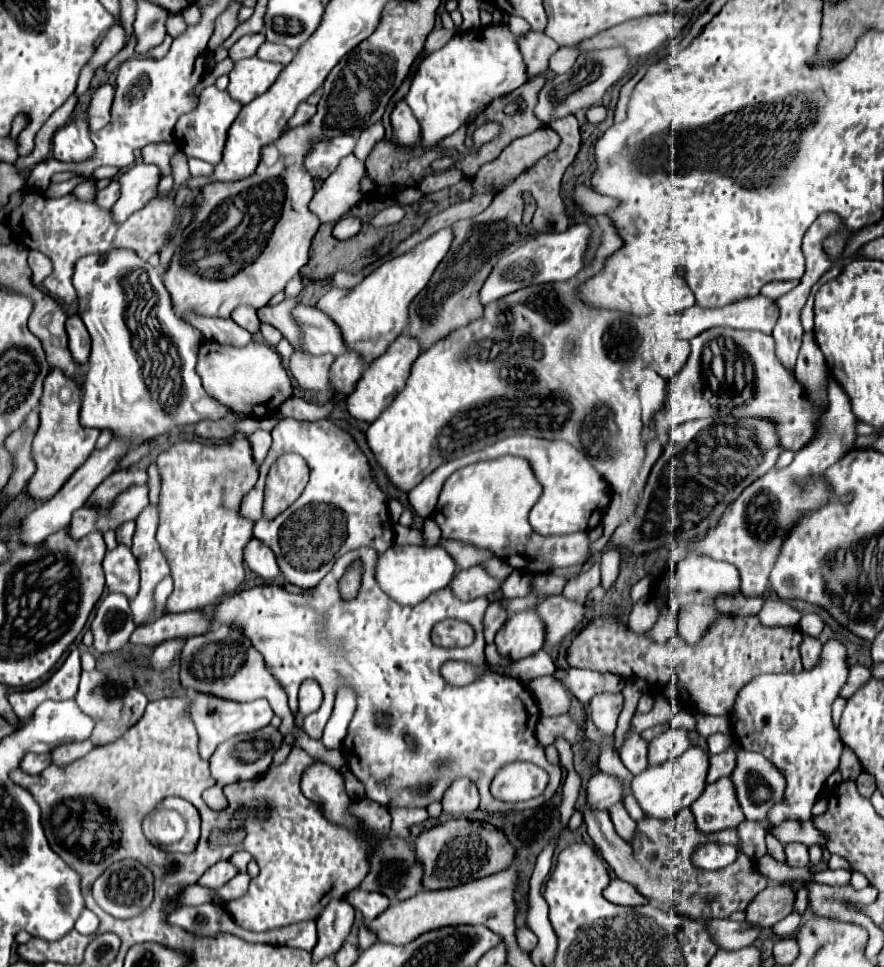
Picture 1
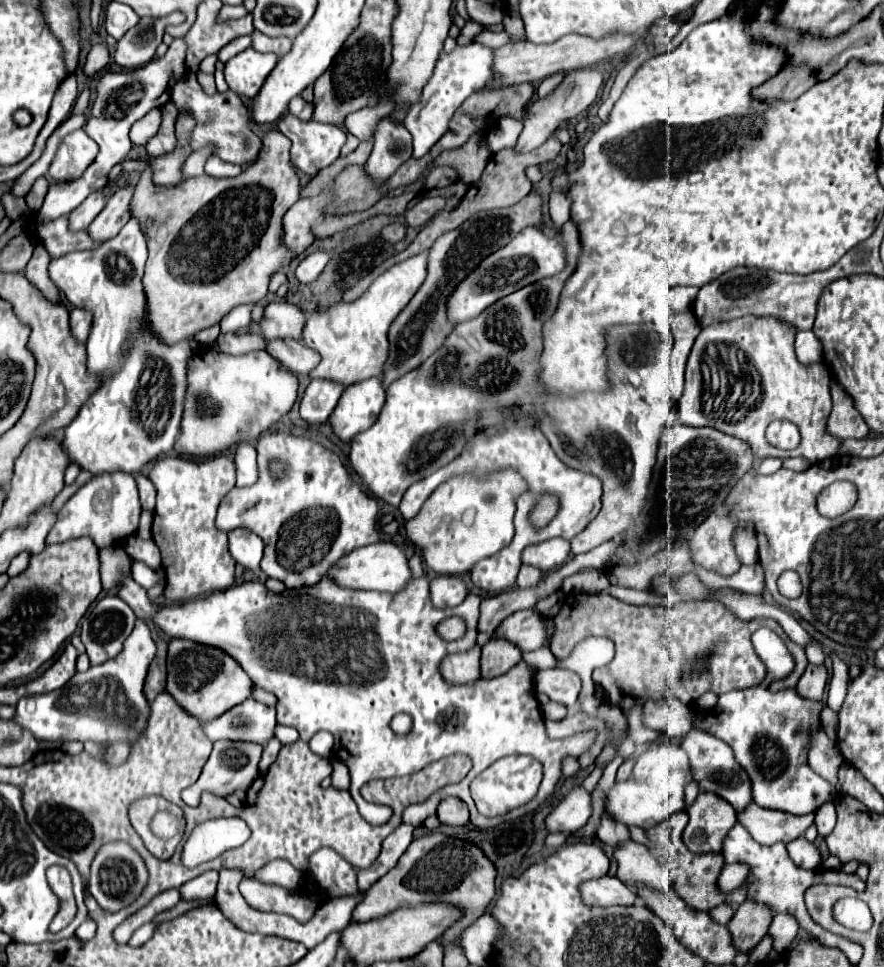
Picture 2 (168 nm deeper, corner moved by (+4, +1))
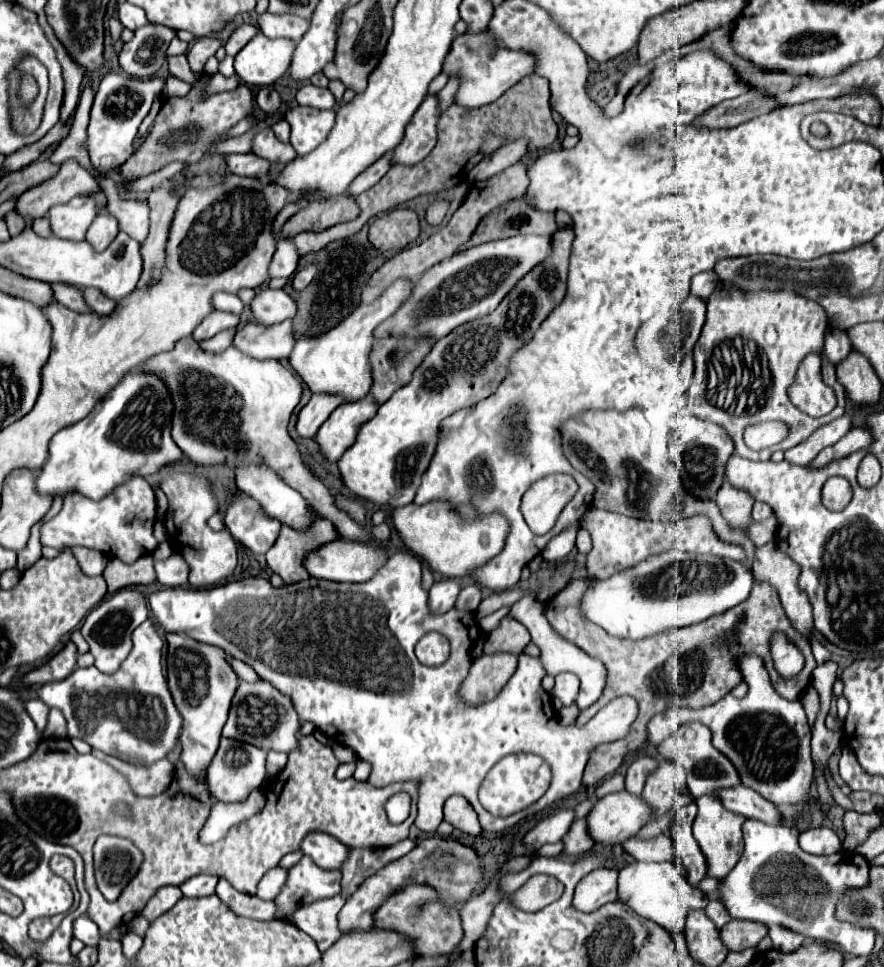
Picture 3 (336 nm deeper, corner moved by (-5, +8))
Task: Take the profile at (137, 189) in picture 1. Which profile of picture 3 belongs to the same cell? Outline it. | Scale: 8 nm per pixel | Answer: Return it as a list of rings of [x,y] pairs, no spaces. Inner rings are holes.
[[[99,212],[95,222],[87,230],[87,242],[93,246],[95,252],[103,252],[117,236],[117,220],[109,212]]]

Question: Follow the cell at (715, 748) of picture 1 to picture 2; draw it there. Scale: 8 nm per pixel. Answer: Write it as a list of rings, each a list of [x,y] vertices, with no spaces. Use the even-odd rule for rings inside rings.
[[[692,729],[682,741],[682,749],[688,753],[690,767],[692,767],[692,779],[700,783],[700,791],[710,791],[710,793],[720,795],[736,811],[746,809],[746,805],[750,805],[752,795],[750,795],[750,779],[746,777],[746,769],[742,769],[738,761],[734,761],[734,751],[724,741],[720,741],[718,737],[702,729]]]

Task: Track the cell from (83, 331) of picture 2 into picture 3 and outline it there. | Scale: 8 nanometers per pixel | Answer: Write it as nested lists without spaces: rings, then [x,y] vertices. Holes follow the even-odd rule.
[[[87,288],[85,292],[85,300],[87,304],[93,308],[93,312],[97,314],[111,314],[113,308],[117,306],[117,302],[111,302],[111,298],[107,298],[103,292],[95,290],[95,288]]]

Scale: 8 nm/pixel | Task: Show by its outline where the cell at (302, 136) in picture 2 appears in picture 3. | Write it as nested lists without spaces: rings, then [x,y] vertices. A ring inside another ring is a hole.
[[[295,106],[285,112],[291,124],[291,144],[299,156],[315,150],[331,132],[335,124],[333,110],[315,110],[309,106]]]

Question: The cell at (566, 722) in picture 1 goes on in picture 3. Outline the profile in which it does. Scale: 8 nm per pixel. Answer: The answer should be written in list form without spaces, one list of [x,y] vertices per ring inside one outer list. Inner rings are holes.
[[[571,580],[555,598],[551,598],[545,604],[545,614],[551,628],[559,636],[567,638],[569,642],[575,642],[591,658],[601,660],[607,670],[607,682],[601,698],[595,702],[595,706],[579,714],[577,726],[585,726],[607,702],[611,702],[617,696],[629,694],[639,704],[639,716],[633,722],[627,738],[609,744],[599,744],[595,746],[595,750],[591,750],[591,758],[583,774],[583,784],[587,788],[599,784],[601,778],[607,778],[607,774],[615,774],[623,758],[629,752],[639,750],[647,742],[647,722],[655,714],[671,706],[703,708],[729,694],[743,680],[735,668],[735,660],[733,660],[735,652],[759,654],[769,670],[773,688],[777,690],[777,694],[781,694],[787,700],[797,700],[799,694],[803,694],[803,690],[811,682],[811,672],[817,666],[809,642],[791,628],[789,618],[785,616],[783,606],[779,602],[779,596],[775,594],[775,588],[767,586],[767,582],[755,582],[749,598],[721,616],[713,616],[701,624],[693,624],[681,630],[667,630],[643,640],[623,640],[623,638],[609,636],[597,624],[585,620],[579,614],[579,600],[583,596],[583,590],[587,590],[587,582]],[[775,630],[783,632],[789,638],[789,642],[793,642],[805,656],[805,670],[801,670],[793,678],[783,678],[779,672],[775,672],[775,666],[771,662],[771,632]]]

